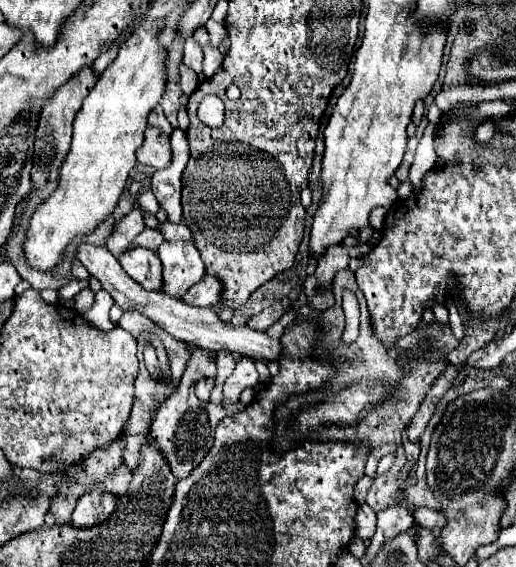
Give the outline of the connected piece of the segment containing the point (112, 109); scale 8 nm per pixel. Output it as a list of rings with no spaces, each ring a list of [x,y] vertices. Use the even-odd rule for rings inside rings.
[[[145,21],[141,23],[131,37],[119,47],[117,59],[103,71],[93,91],[83,101],[83,107],[73,123],[73,141],[69,155],[61,167],[59,187],[57,191],[37,207],[29,221],[27,241],[25,241],[25,255],[27,263],[35,269],[49,271],[59,261],[67,247],[67,243],[77,235],[91,233],[99,223],[103,223],[111,211],[115,209],[119,195],[123,193],[125,181],[135,167],[135,151],[143,145],[143,131],[147,127],[147,115],[155,109],[165,93],[167,85],[167,49],[159,43],[157,33],[165,27],[163,21]]]

